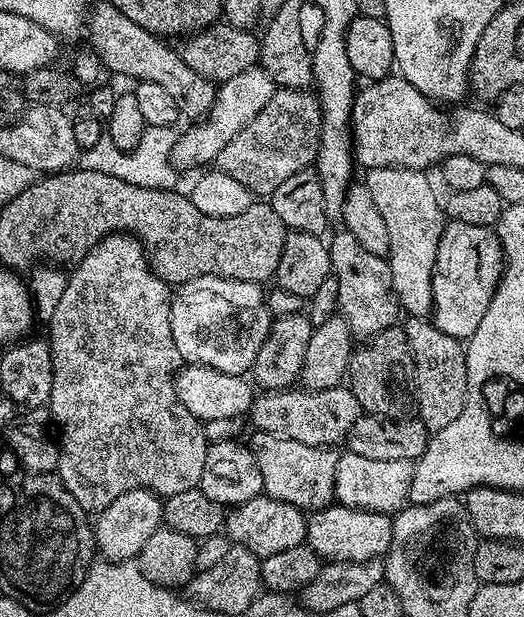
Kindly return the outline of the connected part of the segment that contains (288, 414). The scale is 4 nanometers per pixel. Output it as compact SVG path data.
M348 385L332 386L326 390L290 388L266 390L253 399L247 415L253 421L253 430L271 436L283 436L283 440L299 440L299 444L337 448L348 439L351 428L363 411Z

